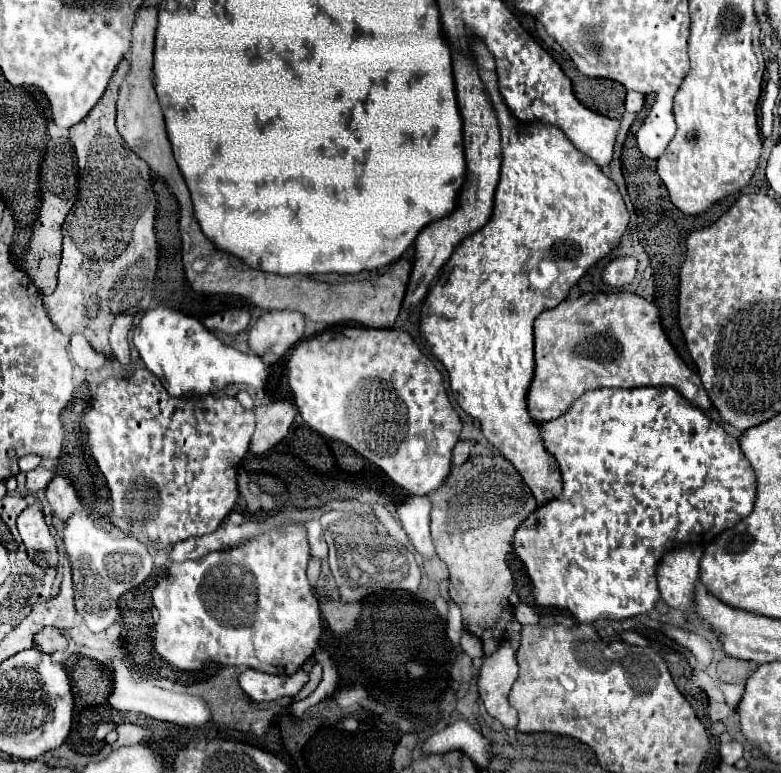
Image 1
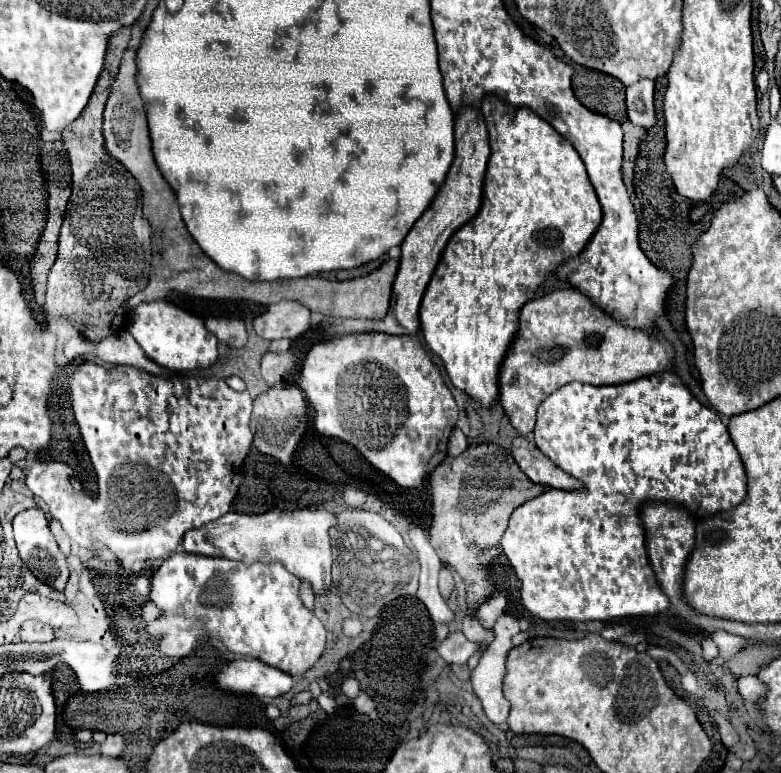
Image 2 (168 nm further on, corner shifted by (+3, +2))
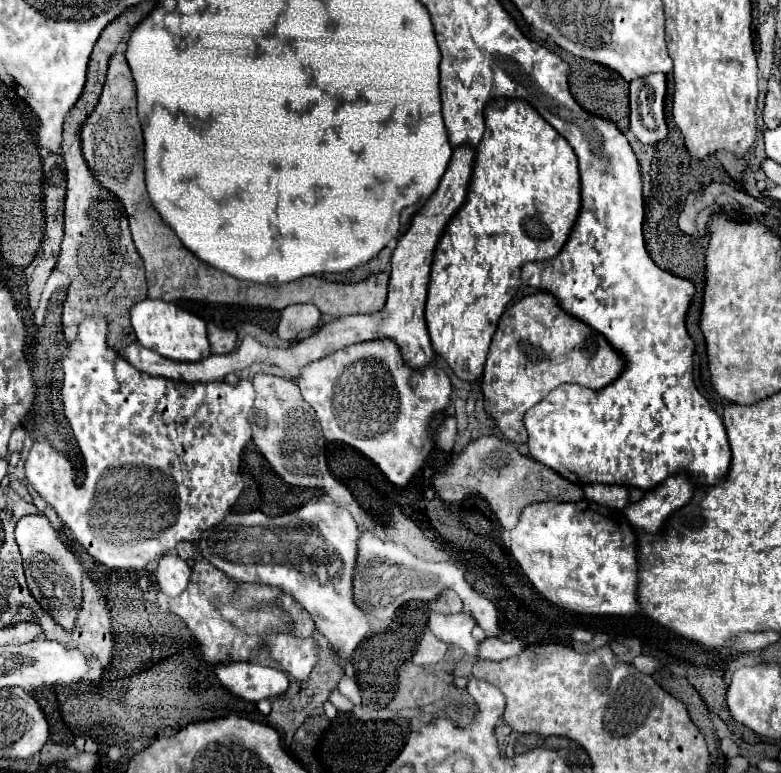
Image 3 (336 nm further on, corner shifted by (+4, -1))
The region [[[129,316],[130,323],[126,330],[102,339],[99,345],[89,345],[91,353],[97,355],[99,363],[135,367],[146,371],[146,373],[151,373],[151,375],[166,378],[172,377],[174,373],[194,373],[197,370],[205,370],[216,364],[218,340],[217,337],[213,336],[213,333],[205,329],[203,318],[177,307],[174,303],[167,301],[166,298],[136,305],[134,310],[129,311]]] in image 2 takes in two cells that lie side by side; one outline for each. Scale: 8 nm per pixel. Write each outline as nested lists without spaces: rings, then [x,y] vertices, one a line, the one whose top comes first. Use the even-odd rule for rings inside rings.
[[[163,299],[143,302],[129,311],[130,323],[127,330],[133,335],[134,341],[141,346],[147,358],[158,364],[163,371],[174,373],[194,373],[208,369],[218,359],[218,340],[205,329],[204,319],[177,307]]]
[[[127,329],[102,339],[99,345],[89,345],[89,349],[93,355],[97,355],[97,361],[105,365],[135,367],[151,375],[166,378],[174,374],[163,371],[158,364],[147,358],[146,353],[142,352],[141,346],[134,341],[133,335]]]

